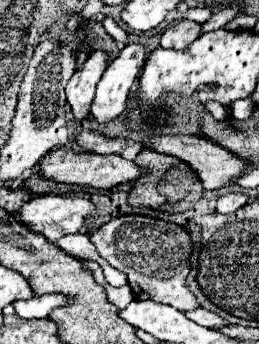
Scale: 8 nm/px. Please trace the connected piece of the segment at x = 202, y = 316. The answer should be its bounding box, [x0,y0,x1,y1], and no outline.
[186,308,226,328]

